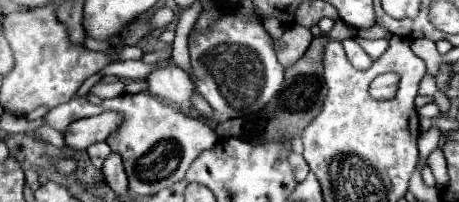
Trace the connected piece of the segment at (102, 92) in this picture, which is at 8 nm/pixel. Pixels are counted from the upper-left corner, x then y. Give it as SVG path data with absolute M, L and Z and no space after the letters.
M118 80L118 82L112 82L112 84L96 84L96 86L92 88L92 92L94 92L98 98L106 100L106 98L114 98L114 96L122 94L124 88L126 88L126 84Z

